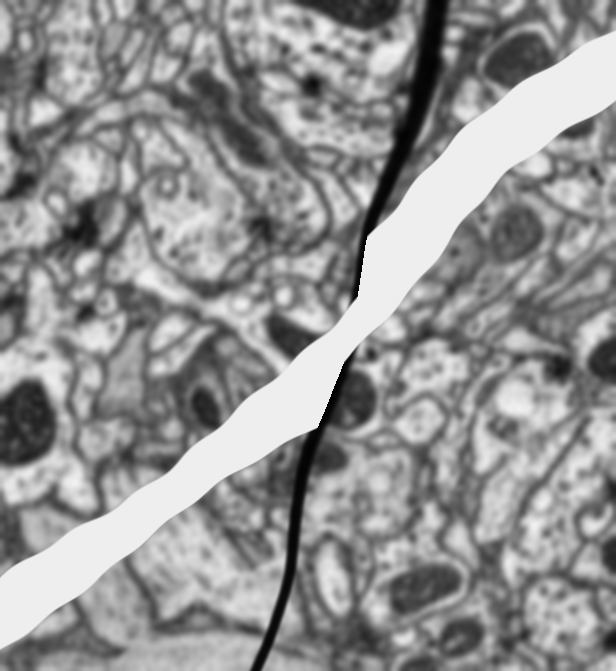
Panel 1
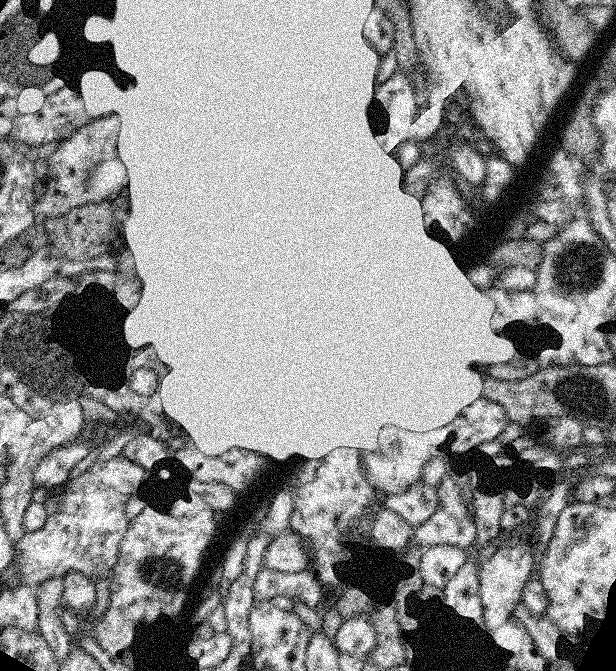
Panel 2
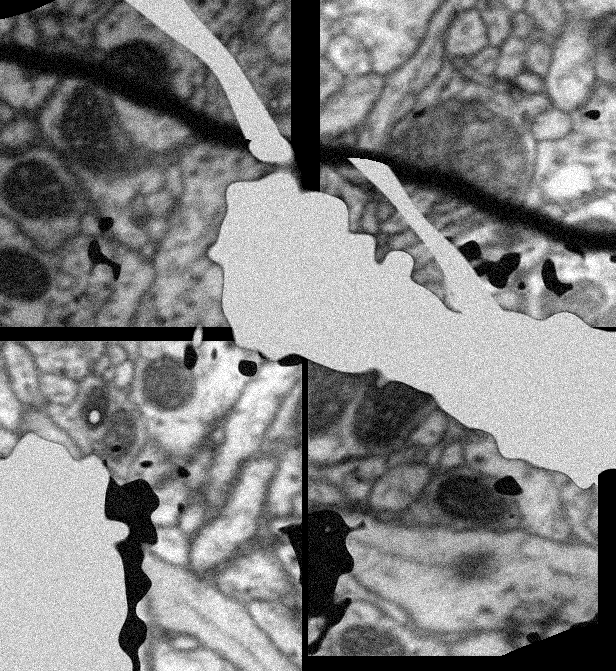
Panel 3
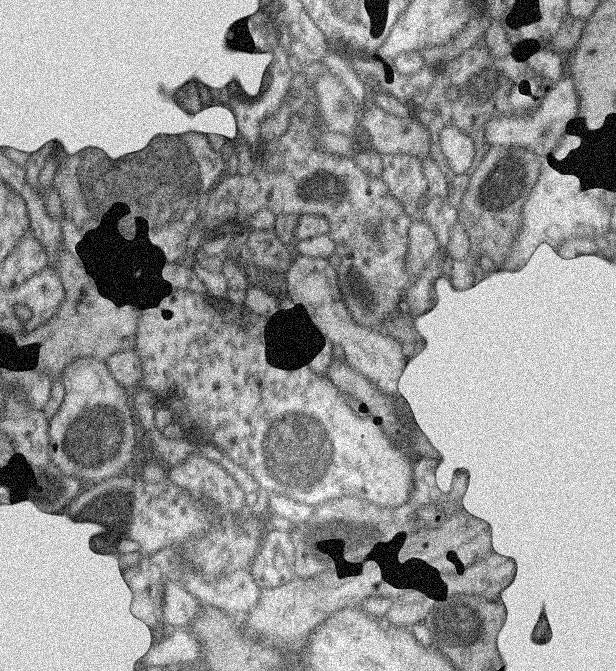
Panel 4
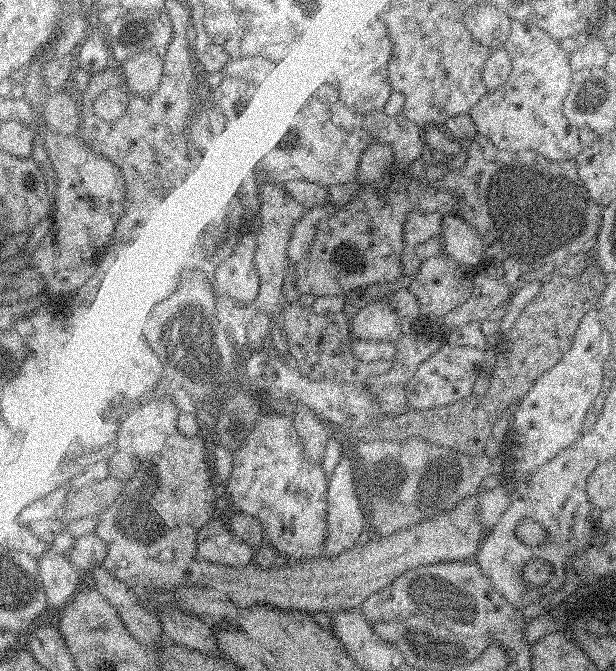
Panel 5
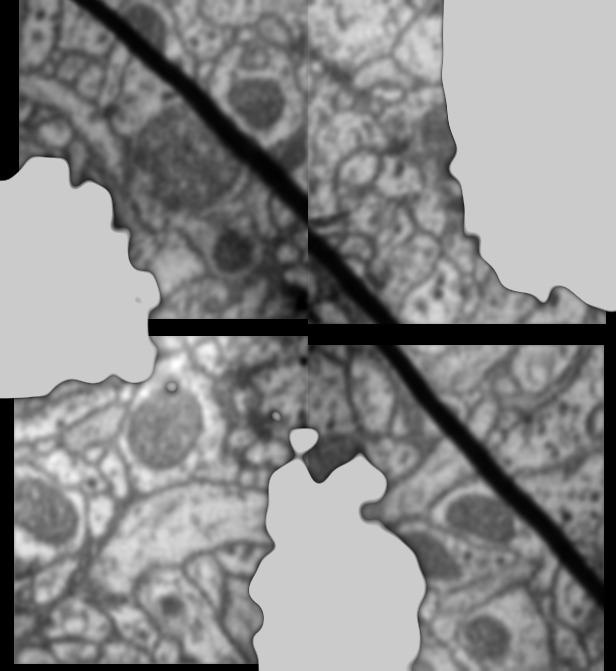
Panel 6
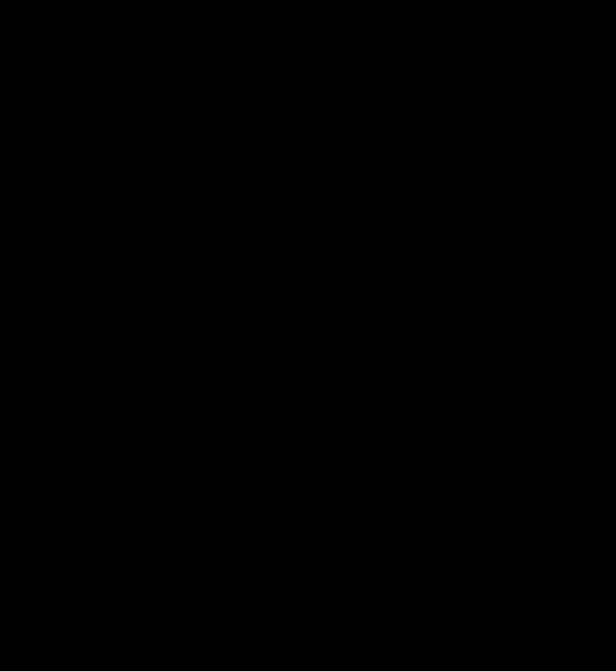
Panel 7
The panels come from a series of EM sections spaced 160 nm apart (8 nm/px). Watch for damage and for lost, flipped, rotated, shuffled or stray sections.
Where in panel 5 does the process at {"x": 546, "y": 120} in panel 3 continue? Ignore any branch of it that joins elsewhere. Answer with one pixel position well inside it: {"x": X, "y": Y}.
{"x": 144, "y": 72}

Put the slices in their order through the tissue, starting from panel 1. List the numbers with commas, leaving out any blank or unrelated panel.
1, 2, 5, 6, 4, 3

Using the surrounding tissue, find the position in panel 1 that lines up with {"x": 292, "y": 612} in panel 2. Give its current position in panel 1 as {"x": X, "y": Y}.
{"x": 152, "y": 8}

